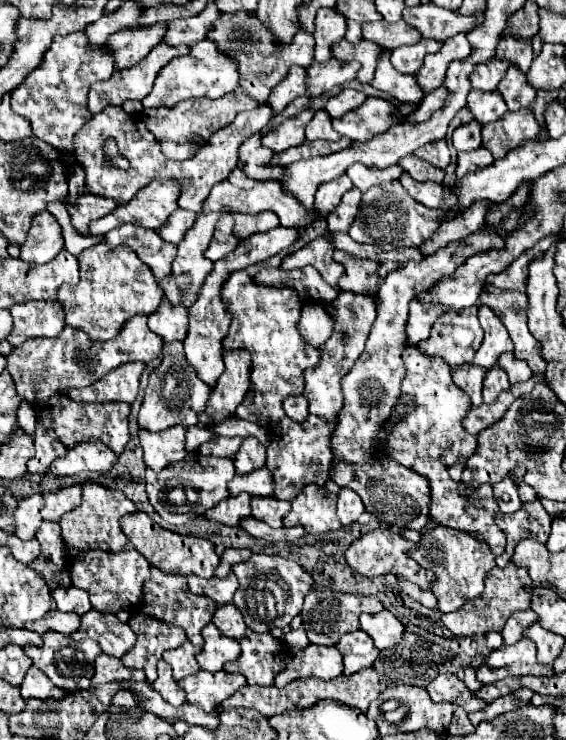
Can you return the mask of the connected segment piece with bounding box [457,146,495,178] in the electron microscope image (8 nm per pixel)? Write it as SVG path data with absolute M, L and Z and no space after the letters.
M477 148L473 152L459 152L459 162L457 162L457 178L463 178L467 172L473 170L481 170L485 166L489 166L495 158L491 156L491 152L487 148Z

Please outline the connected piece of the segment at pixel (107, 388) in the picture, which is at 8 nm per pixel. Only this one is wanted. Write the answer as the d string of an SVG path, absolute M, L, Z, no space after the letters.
M129 362L109 372L101 382L95 382L85 390L69 390L65 394L83 404L105 404L105 402L133 404L137 398L139 376L143 368L145 368L143 362Z

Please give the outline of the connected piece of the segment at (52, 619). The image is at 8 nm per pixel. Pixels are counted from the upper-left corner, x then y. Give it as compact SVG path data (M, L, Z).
M51 610L49 614L45 614L45 618L41 618L37 622L27 622L25 628L33 630L41 636L49 630L71 636L79 628L79 624L81 624L81 618L77 614L65 614L65 612L59 612L59 610Z

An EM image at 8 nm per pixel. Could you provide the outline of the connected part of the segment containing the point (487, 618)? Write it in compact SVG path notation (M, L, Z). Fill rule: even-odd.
M509 562L505 568L493 566L493 570L487 574L483 592L477 598L469 600L459 610L443 614L441 622L455 636L479 636L479 634L487 634L491 630L501 632L505 626L505 618L509 618L509 614L513 614L513 610L527 610L529 608L531 588L533 588L533 584L531 584L531 578L527 574L527 568L515 566L513 562Z

